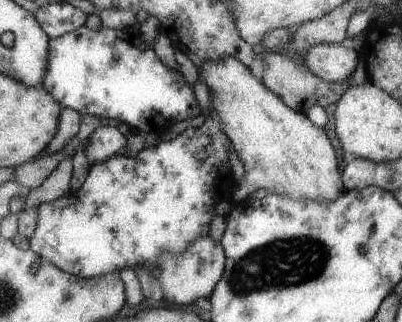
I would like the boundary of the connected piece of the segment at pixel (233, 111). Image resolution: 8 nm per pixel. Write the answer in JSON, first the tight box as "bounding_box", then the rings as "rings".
{"bounding_box":[199,55,345,201],"rings":[[[223,55],[219,61],[203,60],[199,80],[207,84],[211,111],[220,118],[227,139],[245,167],[245,175],[240,180],[235,179],[235,199],[250,197],[261,188],[293,199],[309,197],[319,201],[335,201],[343,193],[345,189],[341,183],[341,173],[337,171],[337,153],[325,135],[325,129],[319,129],[304,113],[295,112],[285,104],[263,81],[253,75],[247,65],[231,55]]]}

